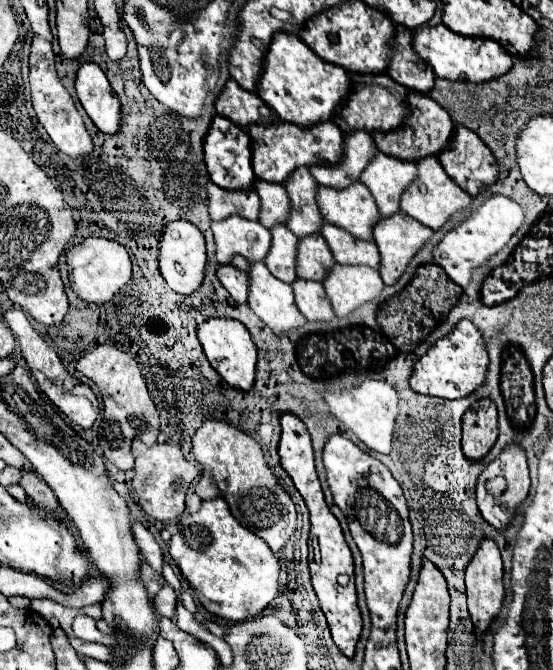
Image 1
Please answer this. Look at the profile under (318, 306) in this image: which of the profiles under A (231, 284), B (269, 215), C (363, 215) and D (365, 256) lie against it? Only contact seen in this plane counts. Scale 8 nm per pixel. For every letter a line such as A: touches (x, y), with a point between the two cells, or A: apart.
A: apart
B: apart
C: apart
D: apart

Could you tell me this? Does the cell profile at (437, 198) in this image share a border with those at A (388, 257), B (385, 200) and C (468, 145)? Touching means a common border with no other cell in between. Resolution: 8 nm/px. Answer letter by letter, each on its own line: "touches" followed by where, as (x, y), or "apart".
A: touches (417, 221)
B: touches (408, 186)
C: touches (452, 178)

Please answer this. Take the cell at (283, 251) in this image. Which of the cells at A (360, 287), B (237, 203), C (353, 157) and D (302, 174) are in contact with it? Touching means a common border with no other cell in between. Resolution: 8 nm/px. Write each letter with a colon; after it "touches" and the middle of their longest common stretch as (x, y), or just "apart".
A: apart
B: apart
C: apart
D: touches (292, 232)

